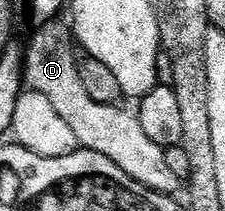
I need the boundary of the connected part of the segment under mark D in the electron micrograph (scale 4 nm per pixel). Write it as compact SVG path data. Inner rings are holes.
M54 19L42 24L38 29L41 30L29 41L29 50L26 48L23 53L24 84L32 92L47 95L47 99L51 99L55 111L59 111L61 118L71 126L71 131L75 131L75 139L80 148L90 149L107 159L111 159L111 163L115 163L115 167L119 167L119 171L131 175L131 179L135 179L135 183L143 183L143 187L147 187L151 191L166 195L176 194L176 189L181 189L183 183L179 179L175 179L175 174L171 172L171 167L167 164L166 148L153 143L150 136L141 129L138 114L133 111L128 113L127 110L121 109L122 107L118 107L116 104L97 103L87 95L79 75L79 59L73 54L75 38L72 28L66 22L64 25L61 19Z

